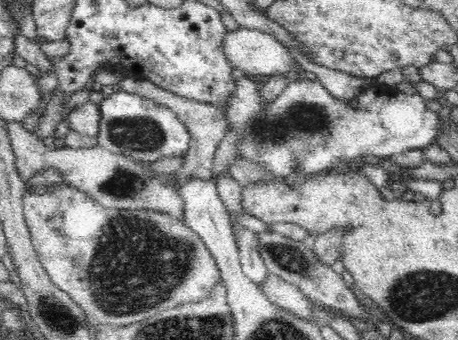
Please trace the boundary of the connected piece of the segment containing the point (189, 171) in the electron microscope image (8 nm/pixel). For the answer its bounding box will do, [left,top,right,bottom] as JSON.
[119,76,227,188]

